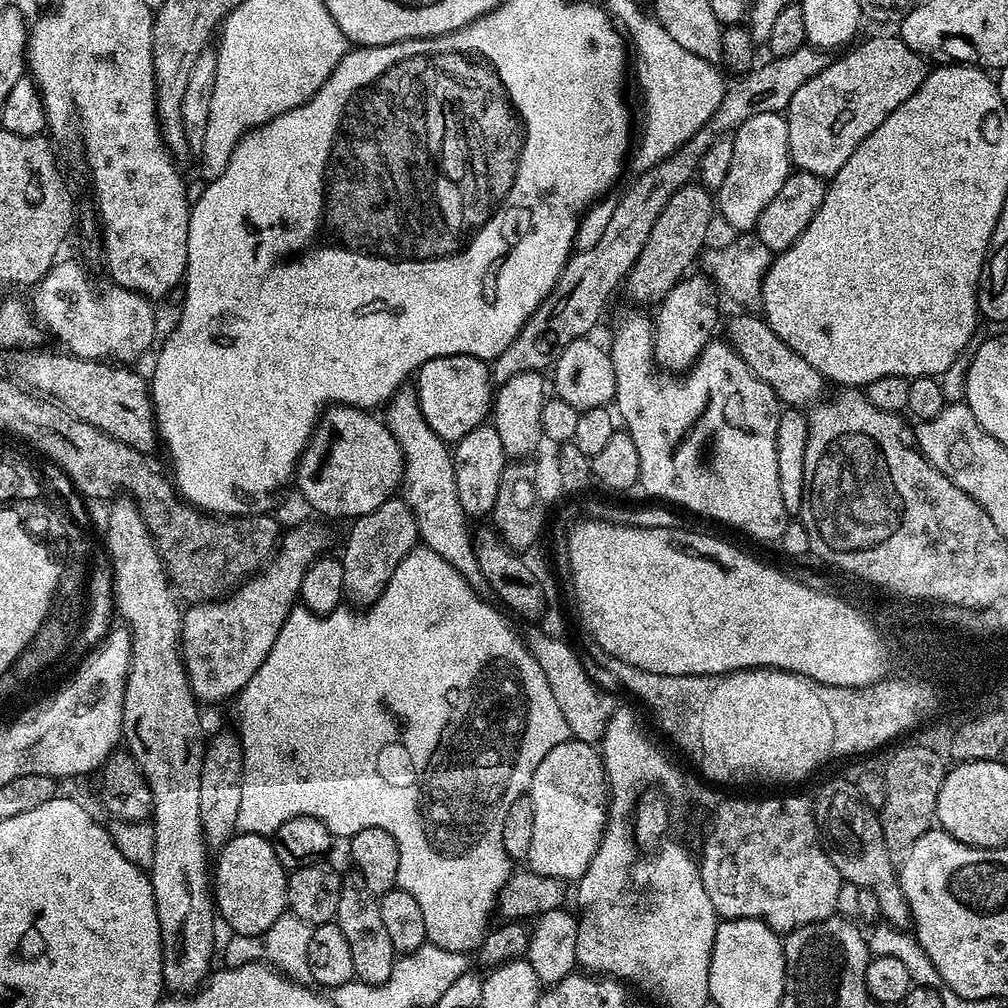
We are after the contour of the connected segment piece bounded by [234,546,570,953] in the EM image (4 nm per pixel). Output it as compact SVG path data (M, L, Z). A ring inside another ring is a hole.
M417 546L412 549L410 554L406 554L406 558L402 558L402 562L398 566L398 570L394 570L386 590L365 611L368 612L365 616L359 616L356 613L359 611L349 610L344 606L337 608L329 616L316 616L311 610L303 606L292 607L286 622L282 622L282 630L278 630L278 638L274 638L274 646L270 646L270 654L266 654L266 662L262 662L262 666L258 666L254 678L250 678L250 682L246 682L246 686L234 700L236 716L240 719L240 728L238 727L240 745L244 748L242 806L238 806L237 829L240 832L271 837L278 830L278 826L282 826L282 822L290 822L290 818L298 818L299 816L313 816L322 821L332 831L333 837L336 838L340 838L340 836L344 836L344 838L351 837L354 826L371 826L386 830L394 838L394 842L398 846L398 854L400 855L398 858L397 885L402 890L406 890L406 894L412 895L417 900L418 906L422 910L422 918L426 918L427 943L436 944L442 950L466 953L479 949L485 938L486 929L489 927L488 915L494 912L494 909L497 907L500 891L504 888L504 883L508 881L509 876L514 871L513 861L509 860L506 850L502 846L502 822L506 822L506 814L509 812L510 806L514 806L514 802L521 799L531 789L532 775L534 770L538 770L538 762L542 762L542 758L546 758L546 754L550 754L550 750L554 750L554 746L558 746L570 739L566 720L562 716L562 711L558 707L557 699L554 698L550 684L546 680L546 675L542 672L542 667L535 661L534 654L531 653L529 645L524 640L523 642L520 641L520 636L512 629L511 622L499 612L501 609L495 603L492 604L487 604L481 593L472 589L466 582L466 578L462 574L458 574L458 570L454 570L454 566L450 566L450 562L446 562L446 558L438 558L438 554L434 554L434 550Z

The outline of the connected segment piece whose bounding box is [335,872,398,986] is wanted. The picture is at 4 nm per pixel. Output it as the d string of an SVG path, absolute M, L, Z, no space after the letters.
M357 872L343 877L342 895L339 898L335 923L349 943L353 955L355 977L364 984L381 986L393 972L398 954L393 950L386 926L383 925L379 897L376 897Z

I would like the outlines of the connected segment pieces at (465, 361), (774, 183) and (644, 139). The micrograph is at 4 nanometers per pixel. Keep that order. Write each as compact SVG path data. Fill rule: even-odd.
M439 356L420 365L415 373L414 391L422 414L445 442L461 440L470 430L489 419L494 407L494 381L489 365L477 356Z
M778 112L754 114L754 118L746 118L746 122L742 122L742 126L736 129L731 142L734 146L734 158L730 158L730 170L726 173L726 182L722 182L722 186L718 189L718 214L736 230L742 228L752 230L755 229L762 210L770 206L774 194L782 190L782 182L786 182L790 174L787 119Z
M648 18L645 24L630 25L628 32L631 47L632 44L636 47L636 84L644 95L644 129L638 132L634 160L636 156L637 169L645 170L675 154L695 132L710 122L722 102L726 83L717 65L678 46L655 18Z

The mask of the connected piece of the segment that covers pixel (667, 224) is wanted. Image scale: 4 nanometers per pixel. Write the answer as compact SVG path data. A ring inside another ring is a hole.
M693 182L679 188L670 198L670 202L666 202L662 214L658 214L654 230L650 231L640 256L627 274L629 298L640 304L659 305L665 294L674 290L674 286L691 269L688 267L695 260L697 263L698 257L705 251L704 239L713 215L714 196L703 184Z

